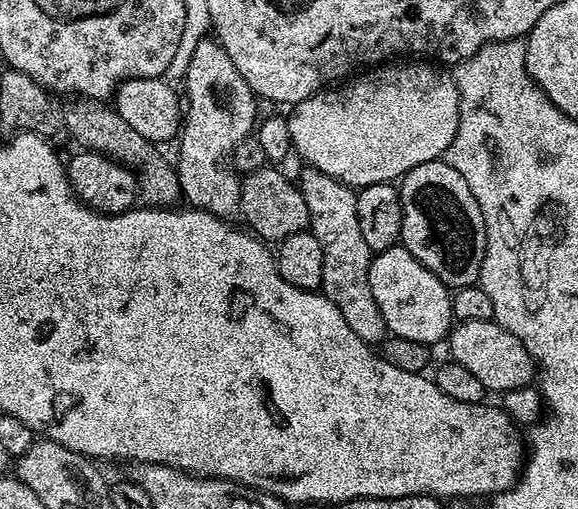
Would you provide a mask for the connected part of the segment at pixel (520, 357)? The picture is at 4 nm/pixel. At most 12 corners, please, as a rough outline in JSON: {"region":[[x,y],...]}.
{"region":[[459,322],[454,363],[485,390],[526,388],[537,365],[500,324]]}

